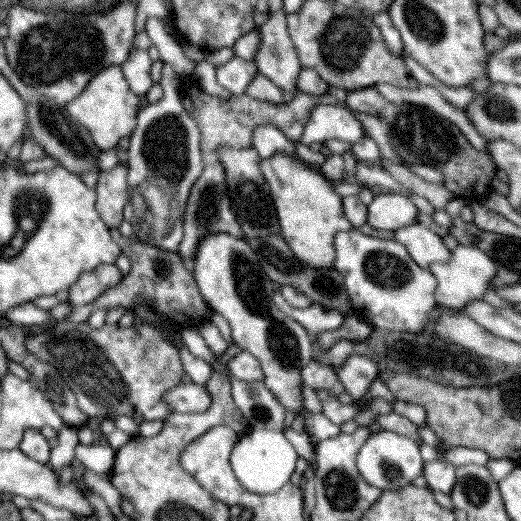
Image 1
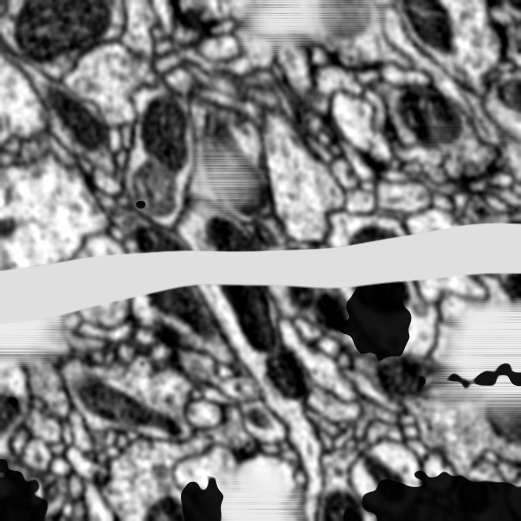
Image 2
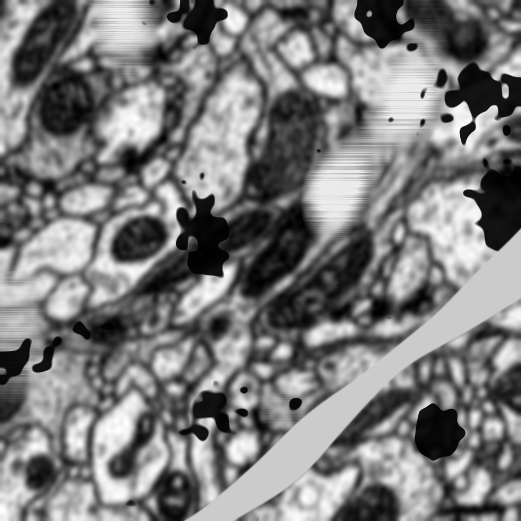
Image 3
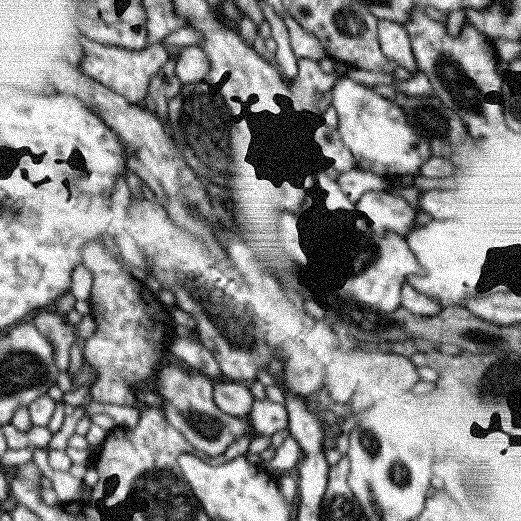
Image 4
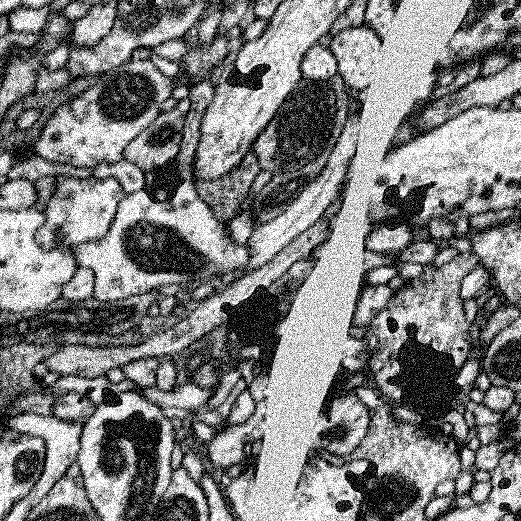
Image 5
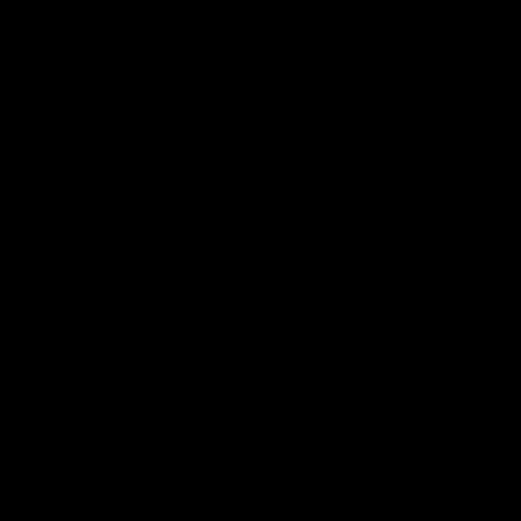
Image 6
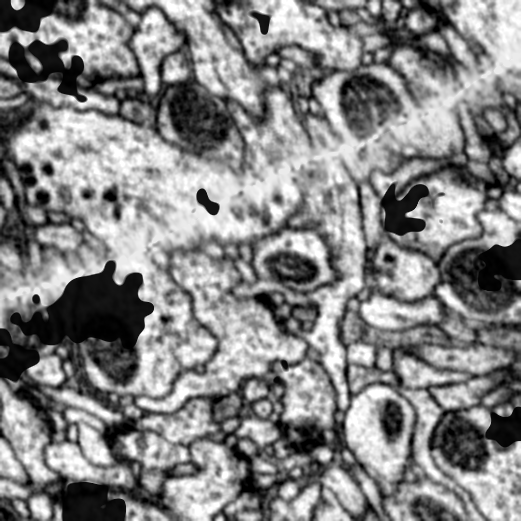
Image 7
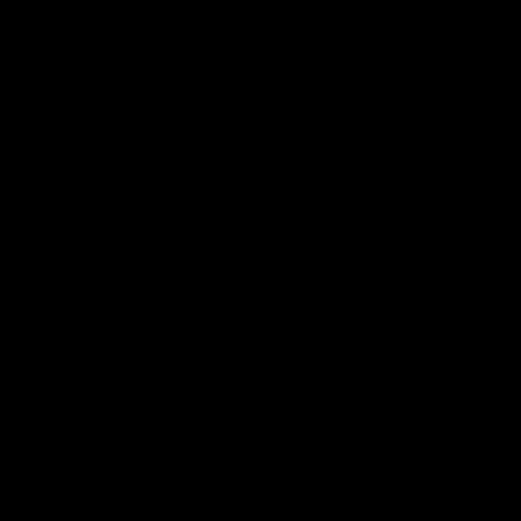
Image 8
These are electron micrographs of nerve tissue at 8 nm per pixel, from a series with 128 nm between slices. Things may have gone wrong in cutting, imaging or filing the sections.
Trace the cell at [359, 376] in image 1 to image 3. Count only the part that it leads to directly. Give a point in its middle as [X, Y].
[214, 282]

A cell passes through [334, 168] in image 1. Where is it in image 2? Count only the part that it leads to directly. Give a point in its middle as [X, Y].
[342, 172]

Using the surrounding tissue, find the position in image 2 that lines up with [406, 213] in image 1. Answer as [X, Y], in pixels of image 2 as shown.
[405, 199]

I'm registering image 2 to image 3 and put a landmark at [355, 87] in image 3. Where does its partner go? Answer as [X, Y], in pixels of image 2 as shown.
[148, 86]

